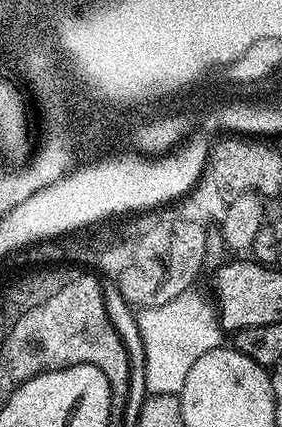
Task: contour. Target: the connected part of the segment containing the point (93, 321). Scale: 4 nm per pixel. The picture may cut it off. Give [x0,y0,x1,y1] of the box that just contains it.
[37,271,133,410]

